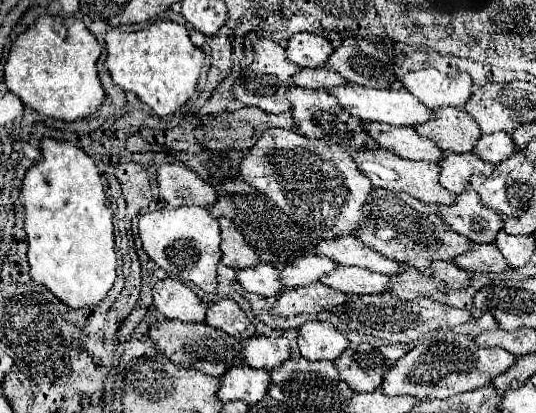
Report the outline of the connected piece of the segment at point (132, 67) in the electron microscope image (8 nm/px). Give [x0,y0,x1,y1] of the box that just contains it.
[104,21,202,117]

